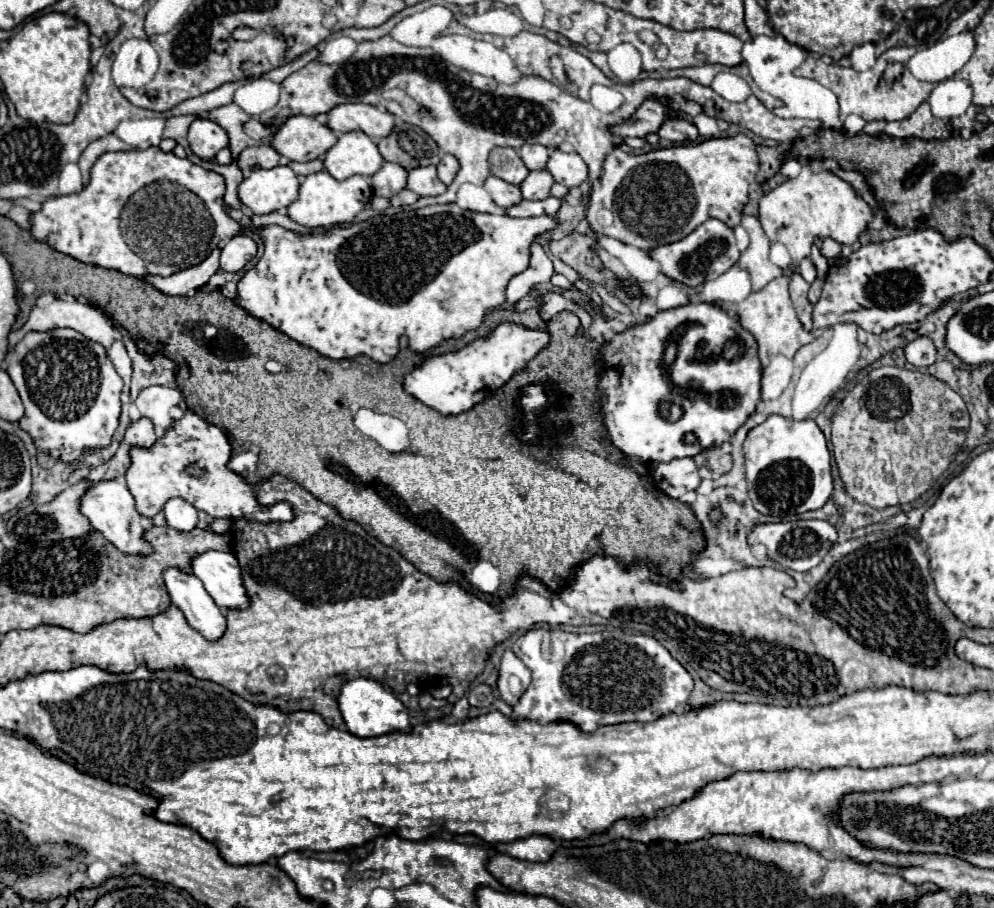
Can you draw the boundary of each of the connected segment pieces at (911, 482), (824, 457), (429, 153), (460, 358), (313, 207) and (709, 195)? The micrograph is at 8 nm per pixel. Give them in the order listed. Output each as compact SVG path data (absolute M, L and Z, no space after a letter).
M894 366L872 370L842 400L838 412L832 418L834 458L848 494L854 500L874 508L914 502L950 466L958 448L966 440L968 424L970 420L964 400L946 382L918 370Z
M770 416L764 424L750 430L744 442L746 482L754 508L768 516L792 516L822 508L834 490L830 452L824 432L814 420L790 420Z
M396 122L392 134L378 140L378 150L386 162L396 162L406 170L440 162L436 142L422 128L406 122Z
M502 322L488 336L476 338L460 350L438 356L426 356L422 364L418 364L412 372L406 374L404 390L444 416L462 414L478 402L482 402L484 398L492 396L516 372L526 368L526 364L540 350L544 350L550 344L550 340L552 338L548 330L532 330L522 324Z
M326 170L310 174L300 184L300 196L288 206L288 216L306 228L330 228L336 224L352 222L356 214L370 202L372 190L366 176L350 176L348 180L336 180Z
M746 134L710 138L698 144L676 144L670 148L650 150L646 154L630 154L622 148L614 148L604 160L600 188L590 196L586 212L588 224L596 234L606 234L640 250L676 242L708 218L718 218L730 228L736 228L742 220L744 208L750 202L748 194L750 182L756 178L756 156L756 144Z

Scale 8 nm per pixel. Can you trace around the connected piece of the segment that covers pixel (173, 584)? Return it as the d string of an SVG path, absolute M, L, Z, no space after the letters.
M166 568L162 578L172 604L182 610L192 628L196 628L208 640L216 640L224 634L224 614L194 574L188 574L180 568Z

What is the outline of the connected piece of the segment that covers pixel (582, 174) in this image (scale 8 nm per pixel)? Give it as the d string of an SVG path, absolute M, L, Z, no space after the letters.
M558 148L550 152L550 160L546 164L546 170L552 174L552 178L568 188L580 186L588 178L588 168L584 160L578 154L566 154Z

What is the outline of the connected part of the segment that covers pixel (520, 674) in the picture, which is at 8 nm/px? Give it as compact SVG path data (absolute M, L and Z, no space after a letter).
M506 650L504 656L500 658L500 668L498 668L498 692L504 702L510 706L520 700L520 696L526 692L530 684L530 672L522 664L522 660L512 652Z

